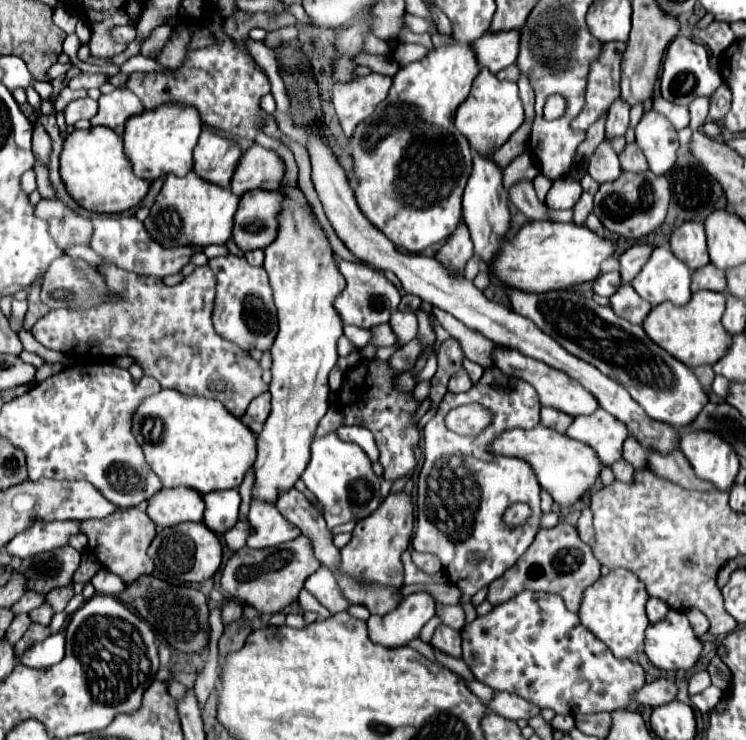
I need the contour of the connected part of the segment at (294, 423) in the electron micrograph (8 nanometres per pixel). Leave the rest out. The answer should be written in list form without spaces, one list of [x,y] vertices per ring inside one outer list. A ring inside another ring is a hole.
[[[283,193],[277,223],[277,237],[265,247],[263,265],[269,273],[279,311],[279,333],[271,349],[273,381],[269,391],[273,399],[271,415],[259,433],[257,459],[253,465],[255,483],[251,489],[253,499],[257,497],[267,503],[275,503],[285,491],[293,489],[305,471],[317,423],[329,409],[327,375],[339,359],[337,339],[343,335],[343,323],[333,303],[345,289],[345,279],[337,271],[337,261],[325,229],[311,211],[309,203],[303,207]]]

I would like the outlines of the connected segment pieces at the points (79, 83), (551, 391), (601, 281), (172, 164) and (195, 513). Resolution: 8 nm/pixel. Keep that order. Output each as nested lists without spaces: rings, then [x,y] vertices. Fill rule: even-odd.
[[[79,73],[69,81],[71,89],[93,89],[107,83],[107,75],[103,73]]]
[[[495,349],[493,353],[493,363],[497,367],[503,369],[505,375],[517,375],[517,377],[523,377],[527,383],[531,383],[537,393],[539,393],[539,399],[541,399],[541,405],[545,407],[553,407],[557,411],[563,411],[571,417],[577,417],[577,415],[591,415],[599,409],[599,403],[597,399],[583,387],[579,385],[573,377],[569,377],[565,371],[561,369],[553,369],[549,365],[545,365],[543,361],[537,361],[537,359],[531,359],[531,357],[525,357],[523,353],[515,351],[515,349]]]
[[[617,271],[603,273],[593,281],[593,291],[601,297],[611,297],[621,287],[621,277]]]
[[[165,103],[155,111],[143,111],[137,117],[131,117],[125,123],[123,131],[123,147],[125,157],[129,159],[133,173],[143,177],[145,181],[155,181],[169,173],[177,177],[185,177],[193,169],[193,147],[197,145],[201,133],[201,119],[197,111],[187,105],[173,105]]]
[[[185,487],[161,489],[149,499],[147,515],[155,525],[173,527],[183,521],[201,521],[203,519],[203,497]]]

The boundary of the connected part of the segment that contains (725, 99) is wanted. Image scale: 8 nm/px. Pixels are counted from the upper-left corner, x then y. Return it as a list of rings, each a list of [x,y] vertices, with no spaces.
[[[723,83],[717,93],[711,95],[709,99],[709,119],[711,121],[721,121],[729,111],[729,87]]]

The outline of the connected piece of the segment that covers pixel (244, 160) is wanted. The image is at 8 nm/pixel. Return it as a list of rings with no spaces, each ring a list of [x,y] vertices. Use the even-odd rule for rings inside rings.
[[[255,143],[241,155],[229,187],[237,195],[243,195],[251,189],[277,189],[283,173],[283,159],[275,151]]]

